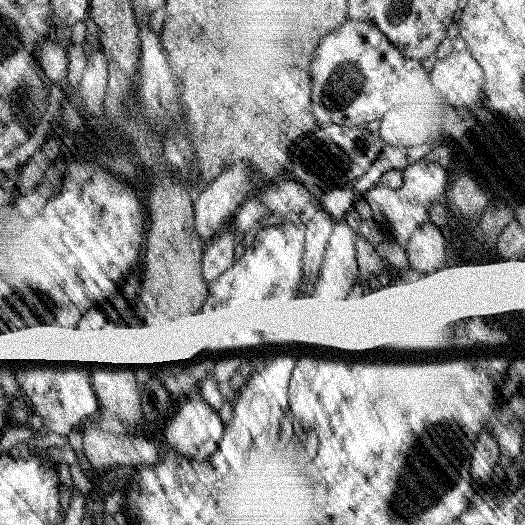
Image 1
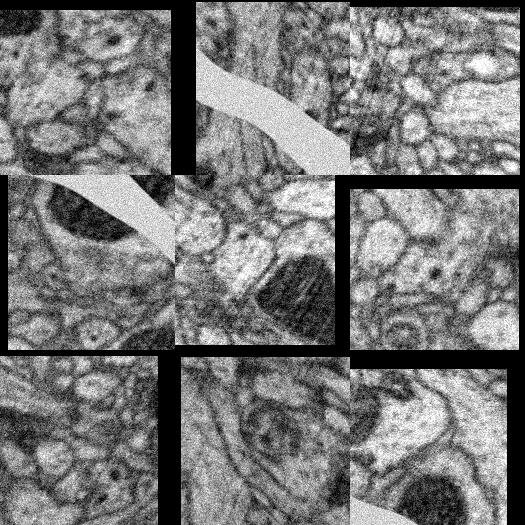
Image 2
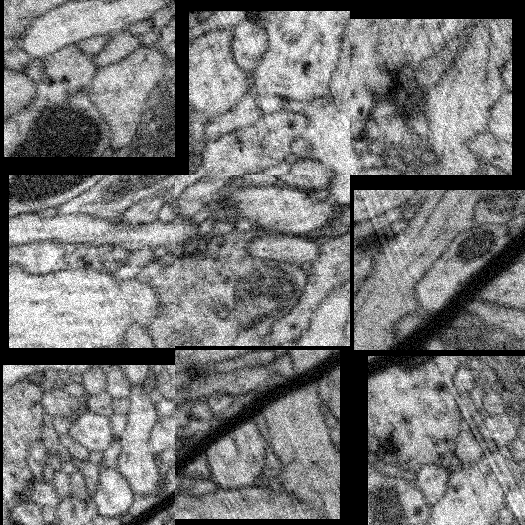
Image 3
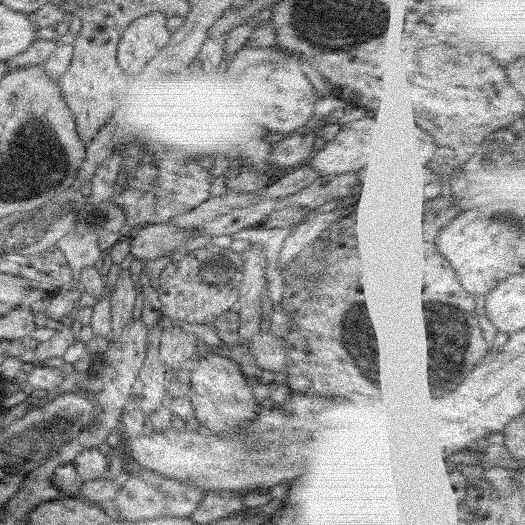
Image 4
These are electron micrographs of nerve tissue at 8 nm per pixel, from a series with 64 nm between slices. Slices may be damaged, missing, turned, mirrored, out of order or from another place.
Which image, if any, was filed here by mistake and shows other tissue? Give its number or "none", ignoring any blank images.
1

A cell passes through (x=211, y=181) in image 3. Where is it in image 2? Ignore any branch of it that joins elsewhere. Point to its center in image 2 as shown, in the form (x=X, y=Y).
(x=350, y=39)

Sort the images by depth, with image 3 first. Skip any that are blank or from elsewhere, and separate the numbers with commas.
3, 2, 4

